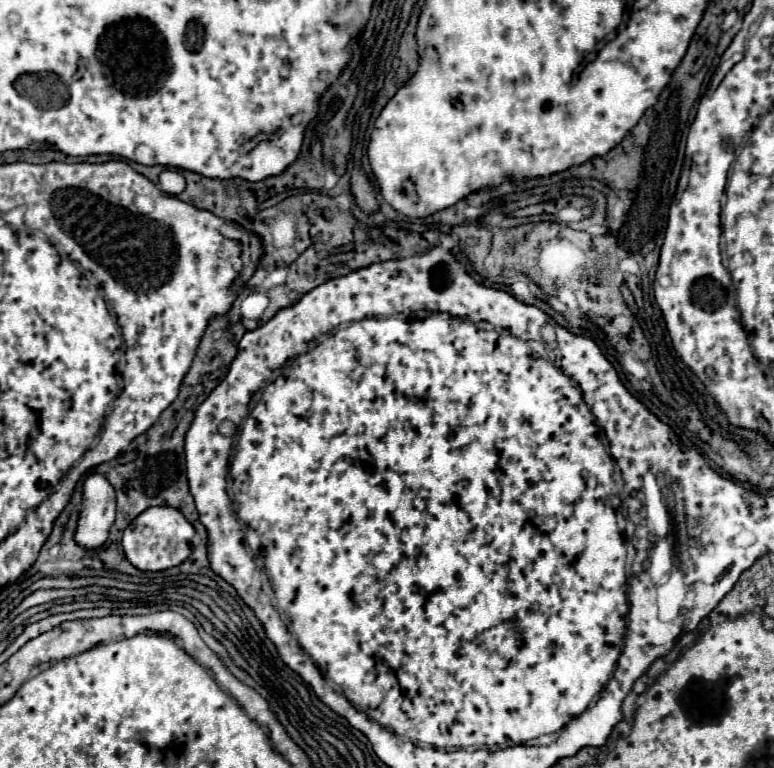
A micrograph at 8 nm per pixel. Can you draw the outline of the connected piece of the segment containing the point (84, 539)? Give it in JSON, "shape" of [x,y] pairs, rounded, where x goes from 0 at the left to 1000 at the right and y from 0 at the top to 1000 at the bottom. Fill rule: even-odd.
{"shape":[[[129,617],[111,622],[111,661],[101,677],[98,706],[109,714],[129,714],[150,672],[150,646],[142,628]]]}

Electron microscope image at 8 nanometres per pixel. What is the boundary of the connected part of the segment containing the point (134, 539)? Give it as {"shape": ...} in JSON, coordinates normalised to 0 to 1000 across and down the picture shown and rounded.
{"shape":[[[199,659],[186,664],[181,672],[176,672],[168,680],[168,685],[160,690],[158,711],[171,737],[181,742],[207,745],[235,734],[248,721],[248,714],[245,714],[248,698],[251,698],[251,685],[238,674],[238,669],[230,661]]]}

